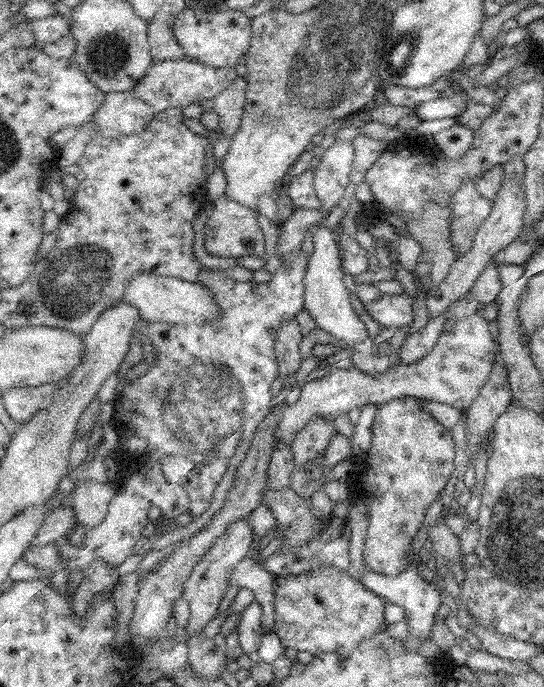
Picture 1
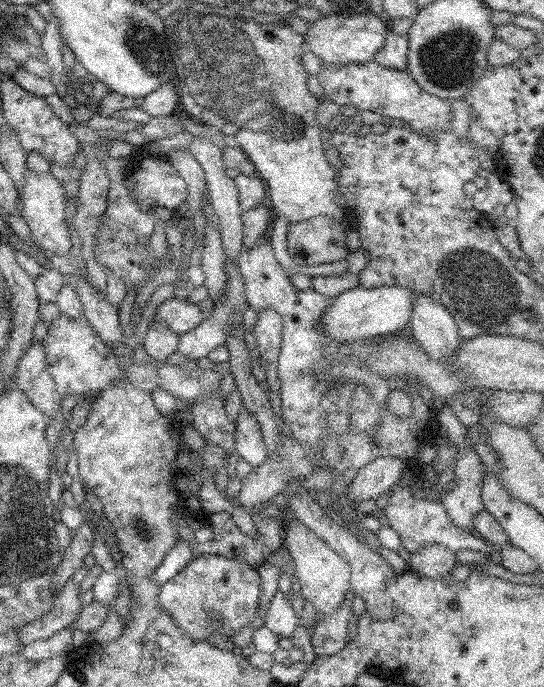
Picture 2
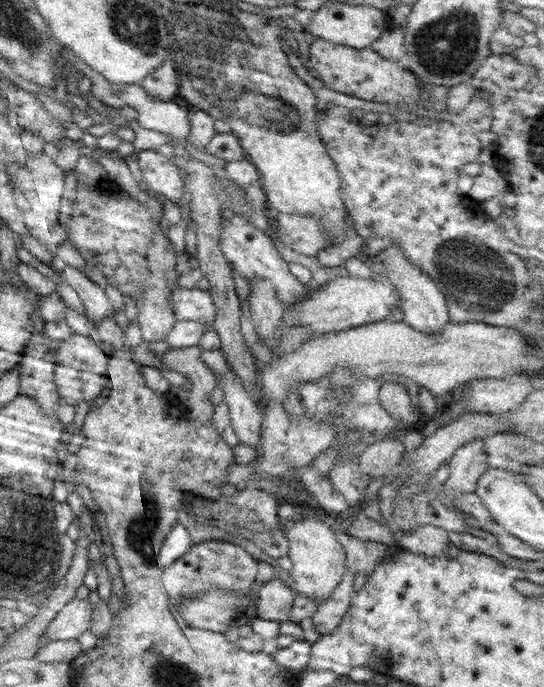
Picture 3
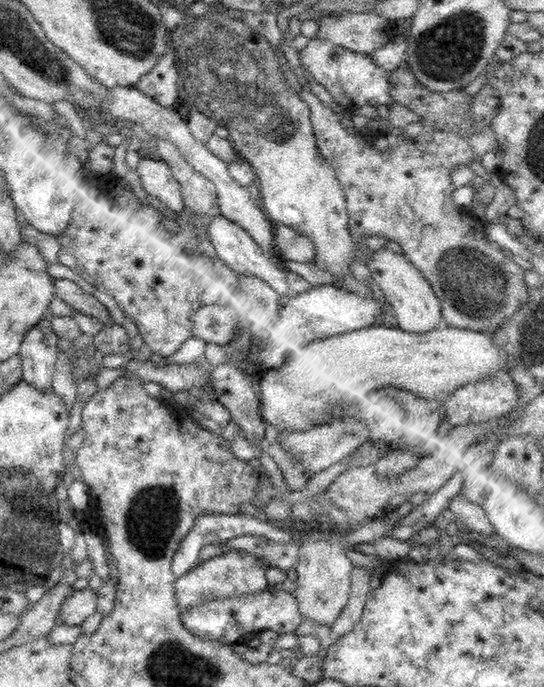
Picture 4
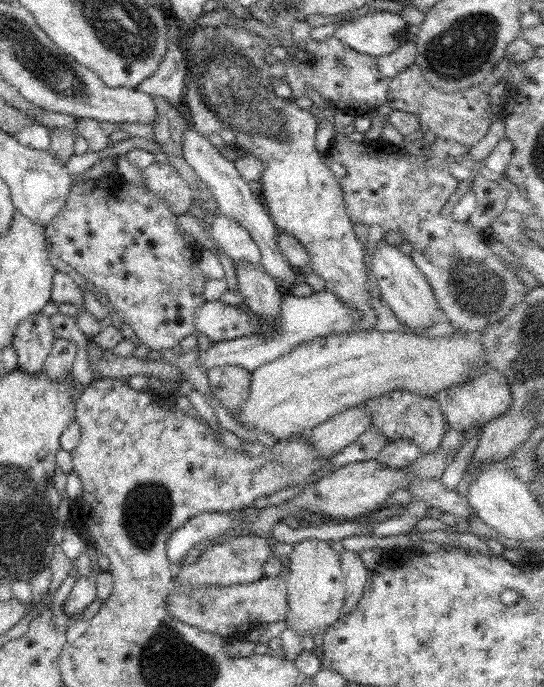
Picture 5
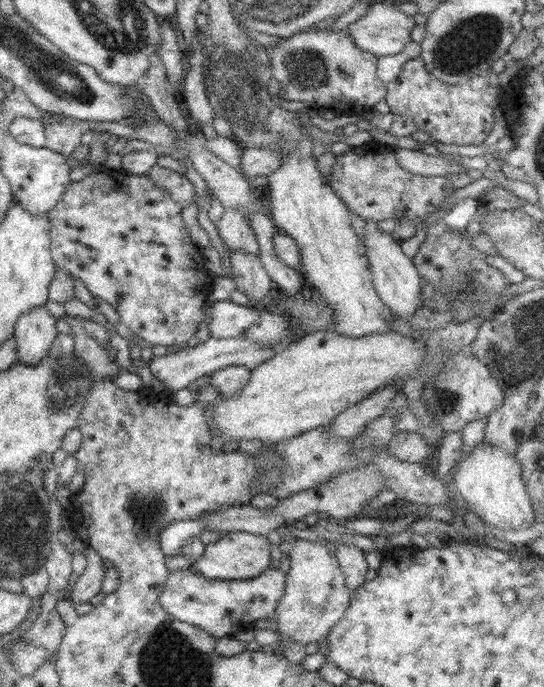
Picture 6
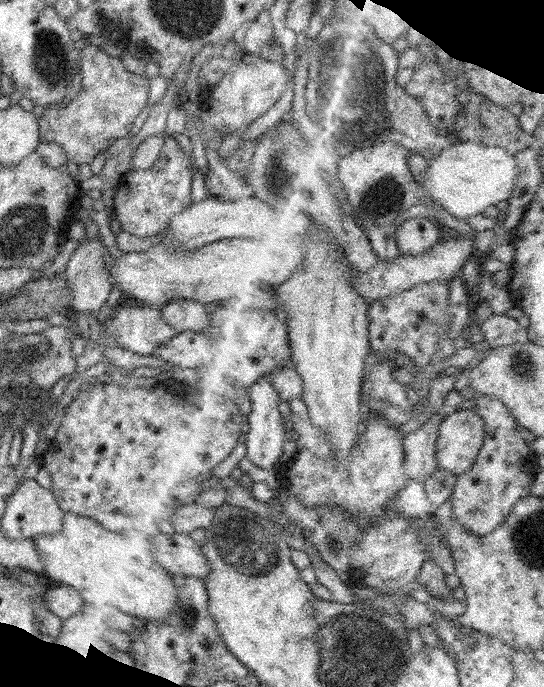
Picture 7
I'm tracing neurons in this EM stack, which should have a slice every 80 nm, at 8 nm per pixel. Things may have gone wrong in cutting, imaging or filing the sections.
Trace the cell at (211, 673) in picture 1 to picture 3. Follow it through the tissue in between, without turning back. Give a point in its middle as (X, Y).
(330, 613)

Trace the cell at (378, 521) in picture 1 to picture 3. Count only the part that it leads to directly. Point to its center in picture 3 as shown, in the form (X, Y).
(144, 456)

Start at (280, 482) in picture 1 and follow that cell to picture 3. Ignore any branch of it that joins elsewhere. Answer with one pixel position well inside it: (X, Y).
(247, 418)

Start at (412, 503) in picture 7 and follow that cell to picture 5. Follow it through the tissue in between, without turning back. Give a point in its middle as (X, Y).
(207, 526)

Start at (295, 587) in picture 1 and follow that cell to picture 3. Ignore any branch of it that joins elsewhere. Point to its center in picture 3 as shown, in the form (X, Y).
(208, 565)

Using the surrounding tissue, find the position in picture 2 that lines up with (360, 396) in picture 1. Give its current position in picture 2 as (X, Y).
(172, 388)

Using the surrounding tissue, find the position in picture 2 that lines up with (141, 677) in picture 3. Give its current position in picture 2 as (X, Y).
(137, 665)

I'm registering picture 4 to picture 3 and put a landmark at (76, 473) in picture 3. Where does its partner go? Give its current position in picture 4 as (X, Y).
(77, 465)

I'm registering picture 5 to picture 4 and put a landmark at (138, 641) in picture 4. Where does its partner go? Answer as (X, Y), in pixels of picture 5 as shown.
(133, 637)

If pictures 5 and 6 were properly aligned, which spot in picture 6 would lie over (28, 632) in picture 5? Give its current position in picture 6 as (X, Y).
(28, 632)

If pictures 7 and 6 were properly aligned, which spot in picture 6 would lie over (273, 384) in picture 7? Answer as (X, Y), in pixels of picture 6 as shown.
(227, 358)

